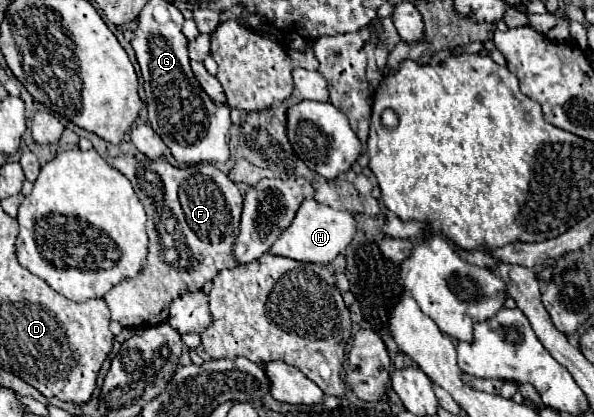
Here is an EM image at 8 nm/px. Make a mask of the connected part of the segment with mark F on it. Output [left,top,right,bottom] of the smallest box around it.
[104,153,242,327]

